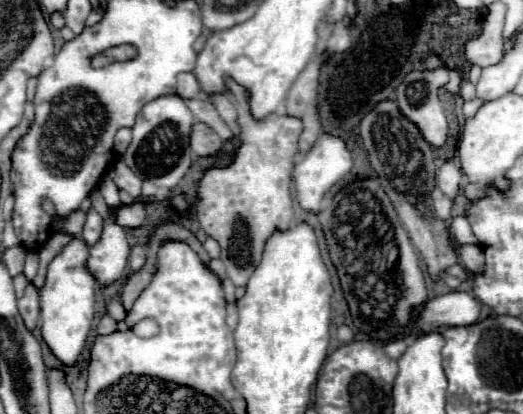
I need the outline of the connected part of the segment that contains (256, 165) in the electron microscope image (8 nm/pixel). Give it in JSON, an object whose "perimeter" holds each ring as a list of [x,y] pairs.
{"perimeter":[[[229,82],[229,92],[235,96],[235,104],[239,110],[241,124],[241,146],[227,168],[211,168],[205,172],[199,184],[199,202],[197,202],[197,220],[201,228],[219,242],[221,260],[227,268],[227,278],[235,286],[247,286],[249,276],[257,268],[263,256],[263,248],[267,238],[277,230],[289,230],[293,226],[293,200],[289,194],[293,156],[297,154],[297,138],[301,134],[301,120],[289,116],[267,116],[265,120],[255,120],[247,106],[247,92]]]}

